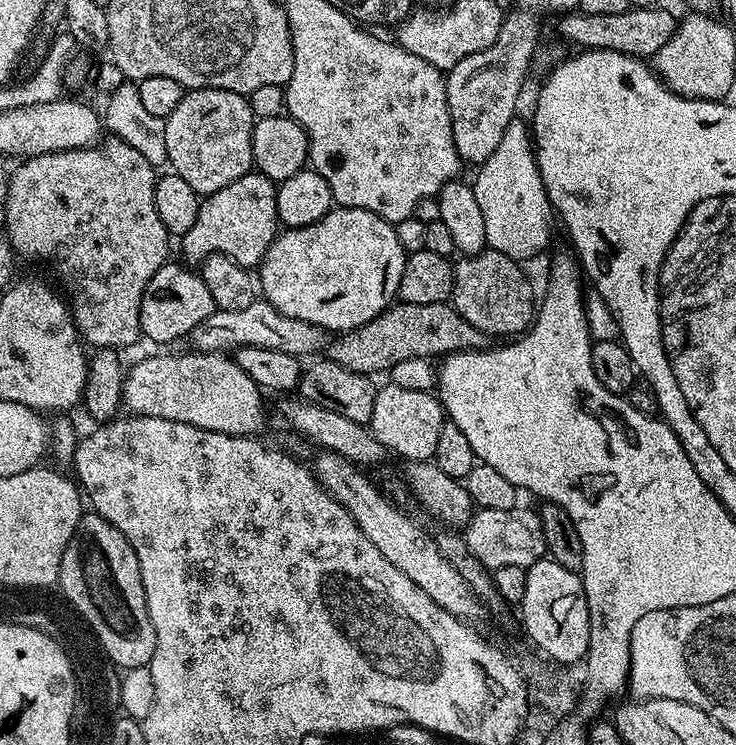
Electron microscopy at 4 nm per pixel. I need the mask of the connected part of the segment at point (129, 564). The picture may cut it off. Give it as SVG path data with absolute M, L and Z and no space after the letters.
M91 510L80 517L74 538L70 538L72 548L64 558L64 588L72 600L80 605L87 619L95 624L96 631L103 636L108 651L121 664L131 664L134 668L143 668L149 664L154 654L156 639L154 626L150 623L150 610L146 610L146 590L142 590L142 570L138 566L138 554L124 535L106 518Z

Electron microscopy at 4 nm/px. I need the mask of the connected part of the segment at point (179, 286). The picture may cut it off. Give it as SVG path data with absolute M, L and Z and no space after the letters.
M166 262L150 278L146 290L142 294L142 310L140 311L140 331L143 339L153 340L156 344L168 344L171 340L187 337L198 326L198 322L210 318L212 312L217 311L214 298L210 298L210 290L206 282L200 277L199 271L192 272L183 263L172 264Z

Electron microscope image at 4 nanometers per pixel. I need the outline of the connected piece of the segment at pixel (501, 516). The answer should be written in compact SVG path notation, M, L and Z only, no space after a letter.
M523 506L510 510L476 508L462 535L466 546L470 546L470 554L474 554L474 558L478 558L478 562L489 570L498 566L522 566L528 569L531 564L545 559L548 550L539 511L532 509L531 512Z

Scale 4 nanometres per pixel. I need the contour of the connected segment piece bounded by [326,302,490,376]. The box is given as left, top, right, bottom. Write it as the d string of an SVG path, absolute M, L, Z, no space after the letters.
M393 303L383 314L366 322L361 328L353 332L337 335L326 349L327 359L338 362L338 366L346 366L346 370L360 372L363 376L372 376L376 372L387 373L395 364L402 362L402 358L443 358L452 352L473 352L476 348L489 347L490 338L478 326L470 326L462 314L453 308L451 303L442 304L406 304Z

